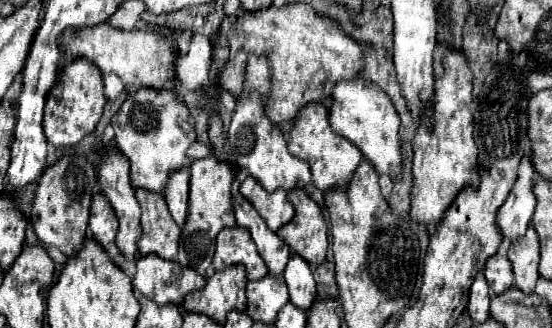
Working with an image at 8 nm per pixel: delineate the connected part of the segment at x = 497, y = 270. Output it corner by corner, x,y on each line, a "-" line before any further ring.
491,256
485,264
485,278
493,294
503,294
513,286
513,270
511,262
505,256

